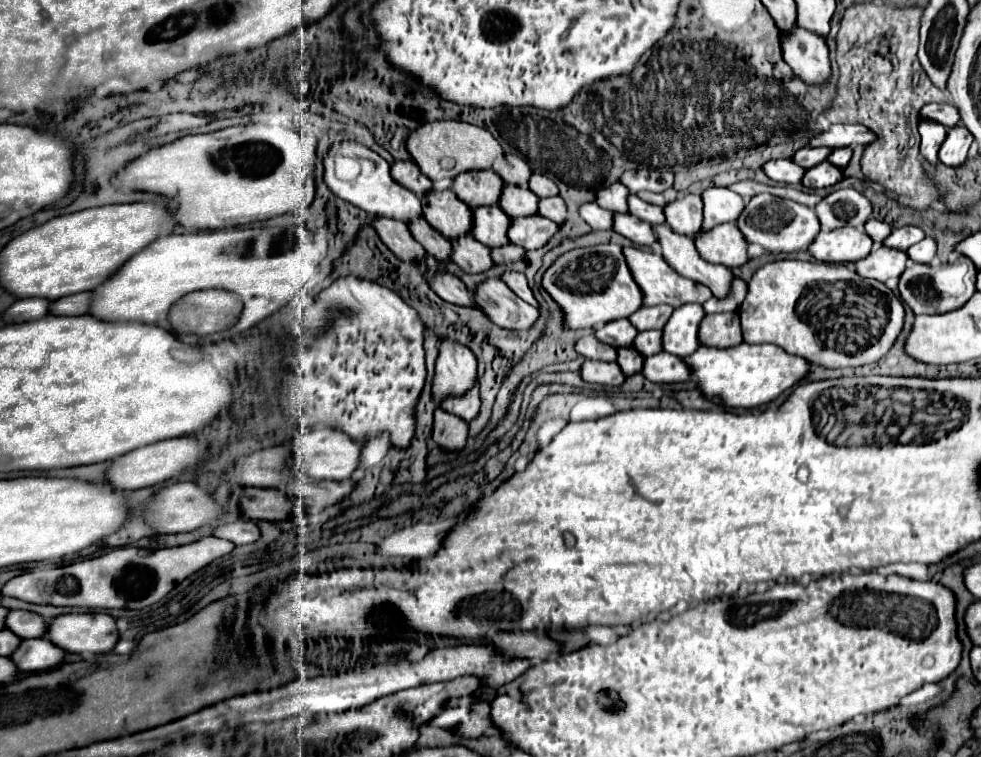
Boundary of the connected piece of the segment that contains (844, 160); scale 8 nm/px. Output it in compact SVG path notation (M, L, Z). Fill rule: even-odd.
M849 147L847 149L833 149L831 155L827 157L827 161L833 163L835 167L839 167L839 169L845 167L849 163L849 159L851 159L851 149Z

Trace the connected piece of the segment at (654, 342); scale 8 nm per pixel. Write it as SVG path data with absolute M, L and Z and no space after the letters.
M643 331L643 333L637 333L637 337L633 341L633 347L643 357L659 353L661 351L661 331Z

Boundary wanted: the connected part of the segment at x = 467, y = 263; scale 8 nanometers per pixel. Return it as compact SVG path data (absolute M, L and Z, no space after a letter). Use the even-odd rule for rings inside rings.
M461 235L451 239L451 261L457 263L465 273L483 273L487 271L493 261L489 257L489 247L479 243L473 235Z

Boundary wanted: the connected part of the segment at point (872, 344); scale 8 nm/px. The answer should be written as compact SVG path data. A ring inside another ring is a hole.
M775 261L755 271L749 291L739 307L743 341L773 343L791 355L799 355L809 363L825 369L859 367L879 361L895 343L903 329L903 301L875 279L859 279L847 265ZM827 283L827 347L809 325L807 305L817 299L817 285Z

